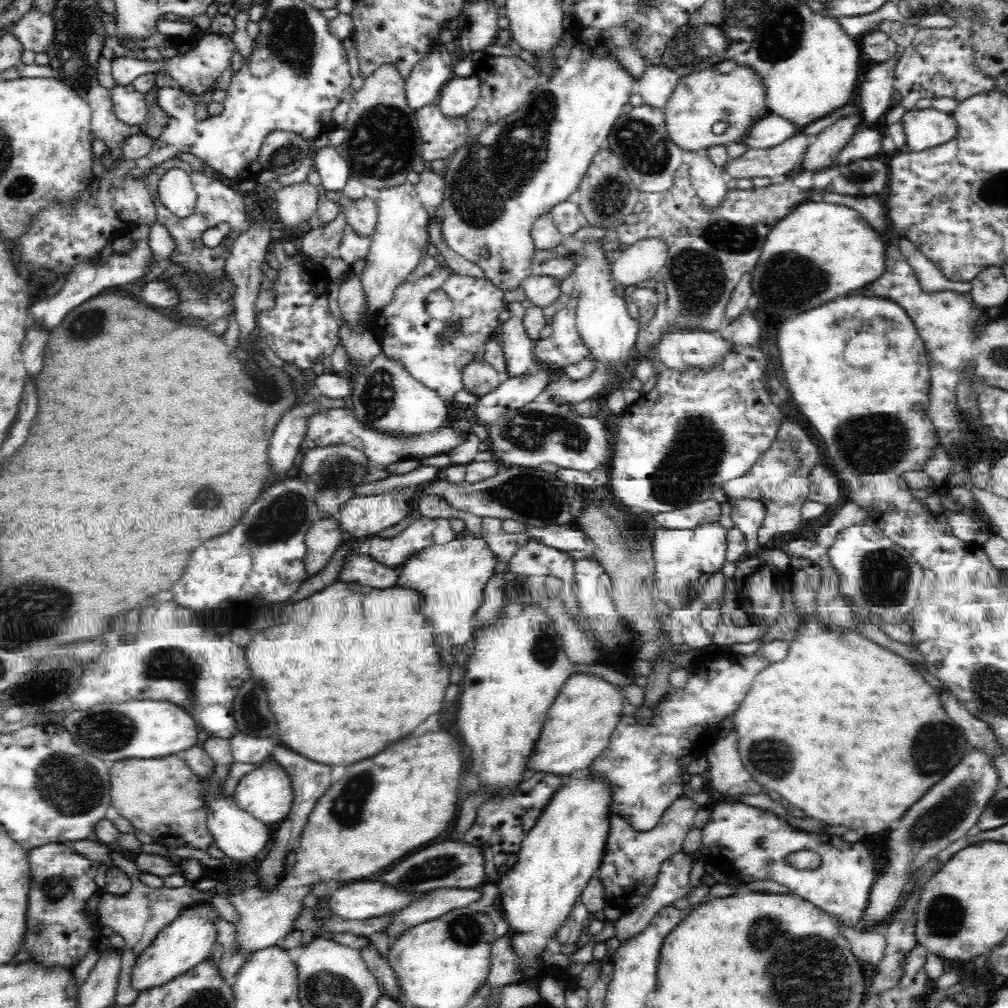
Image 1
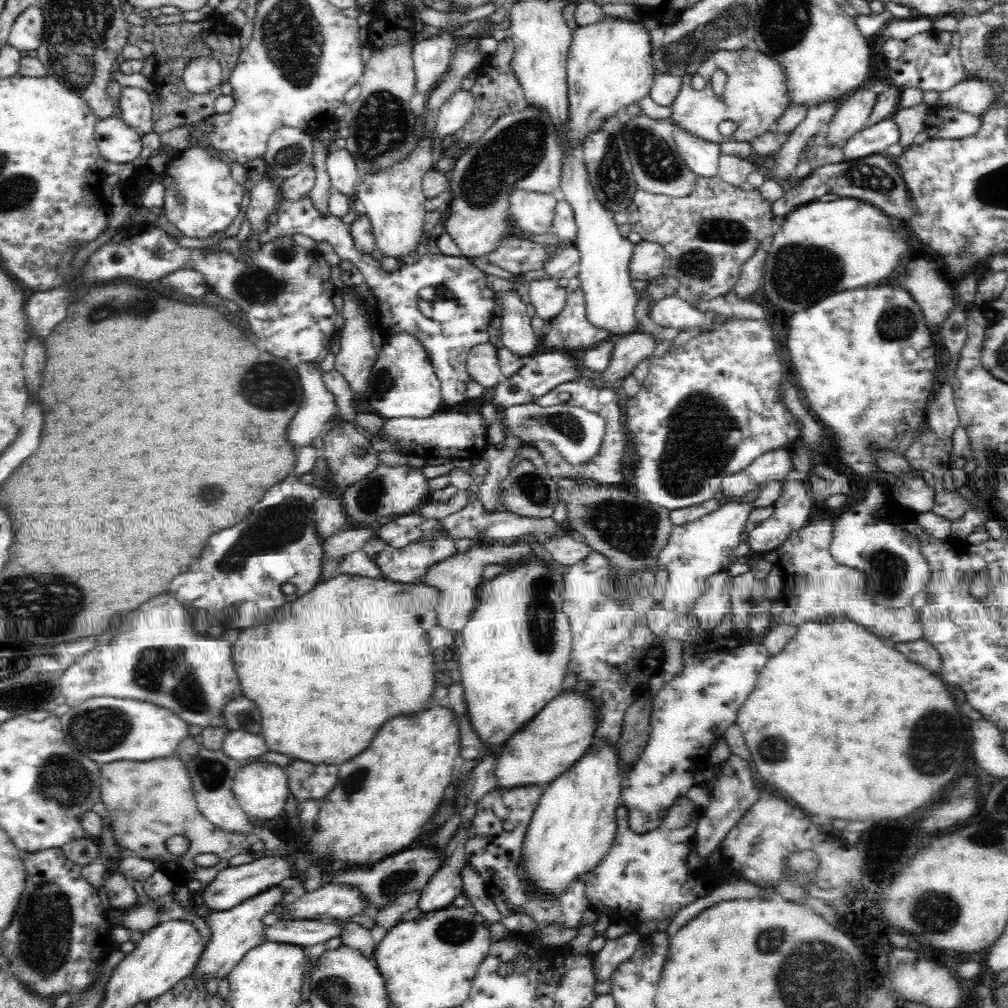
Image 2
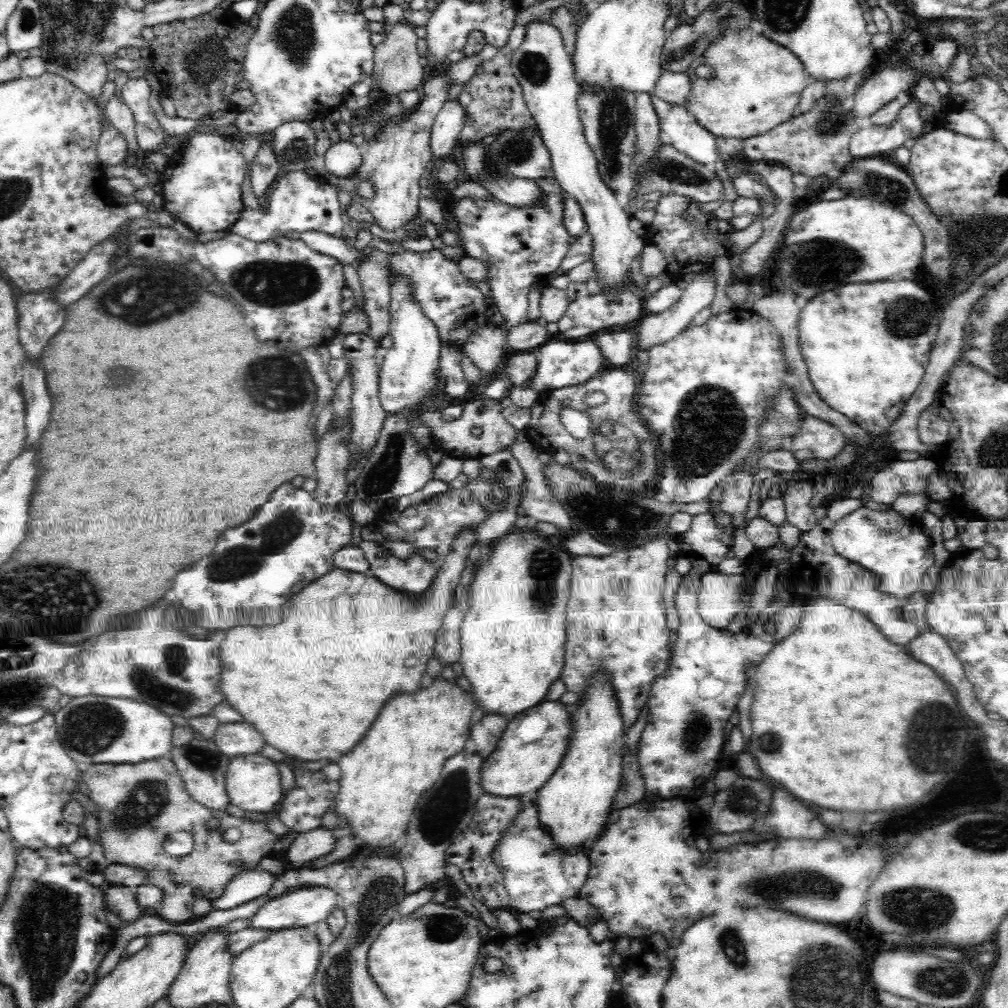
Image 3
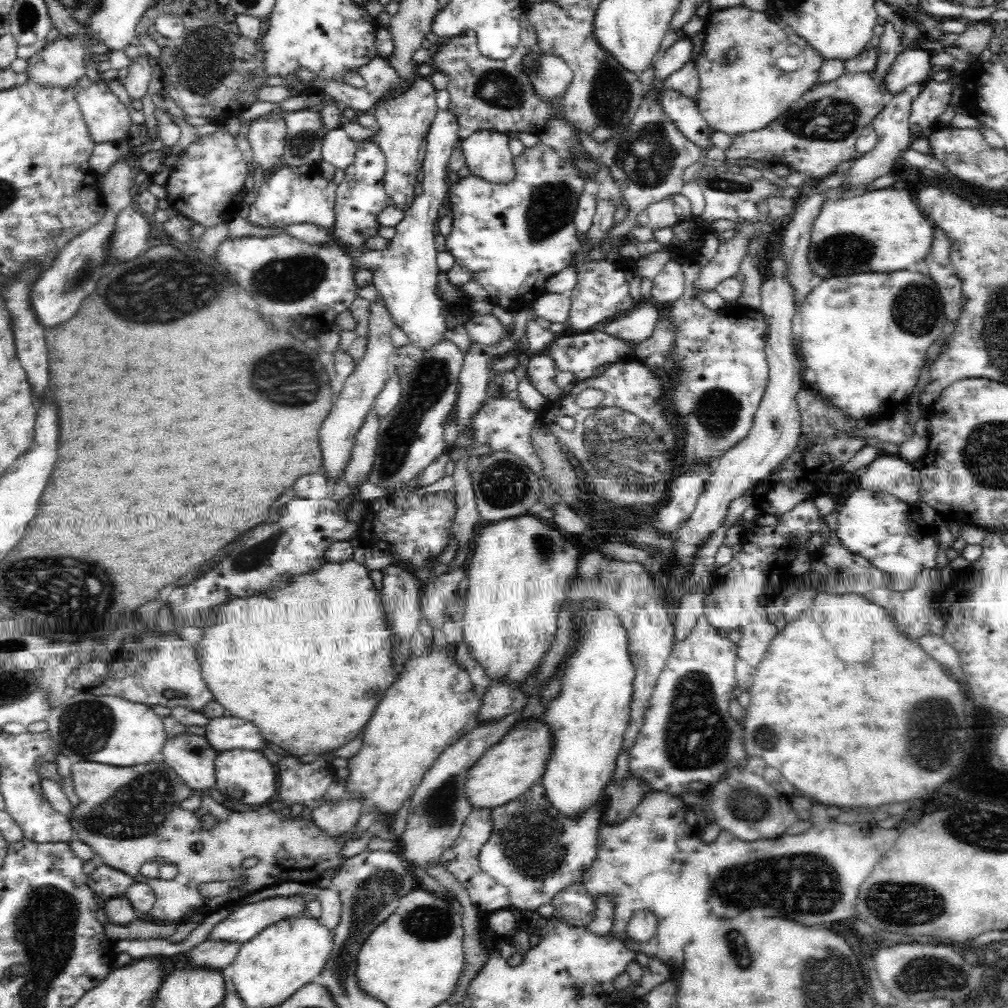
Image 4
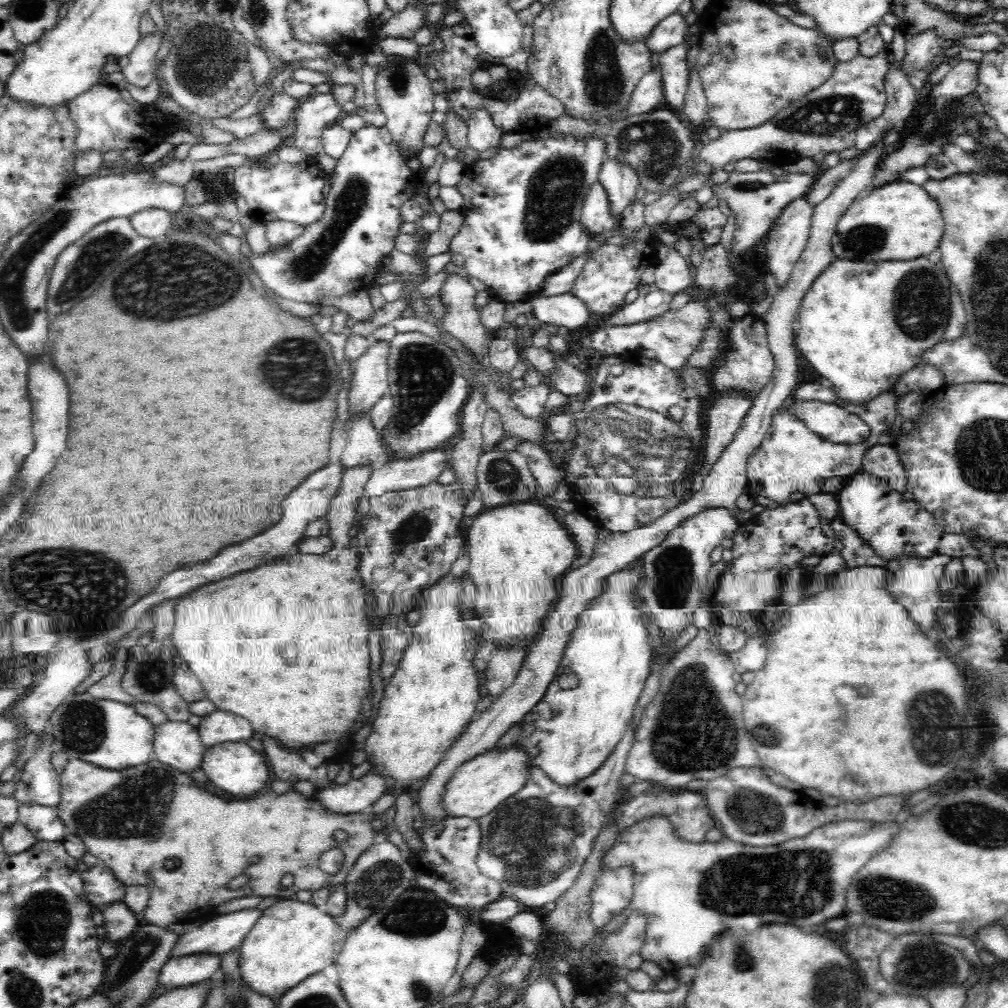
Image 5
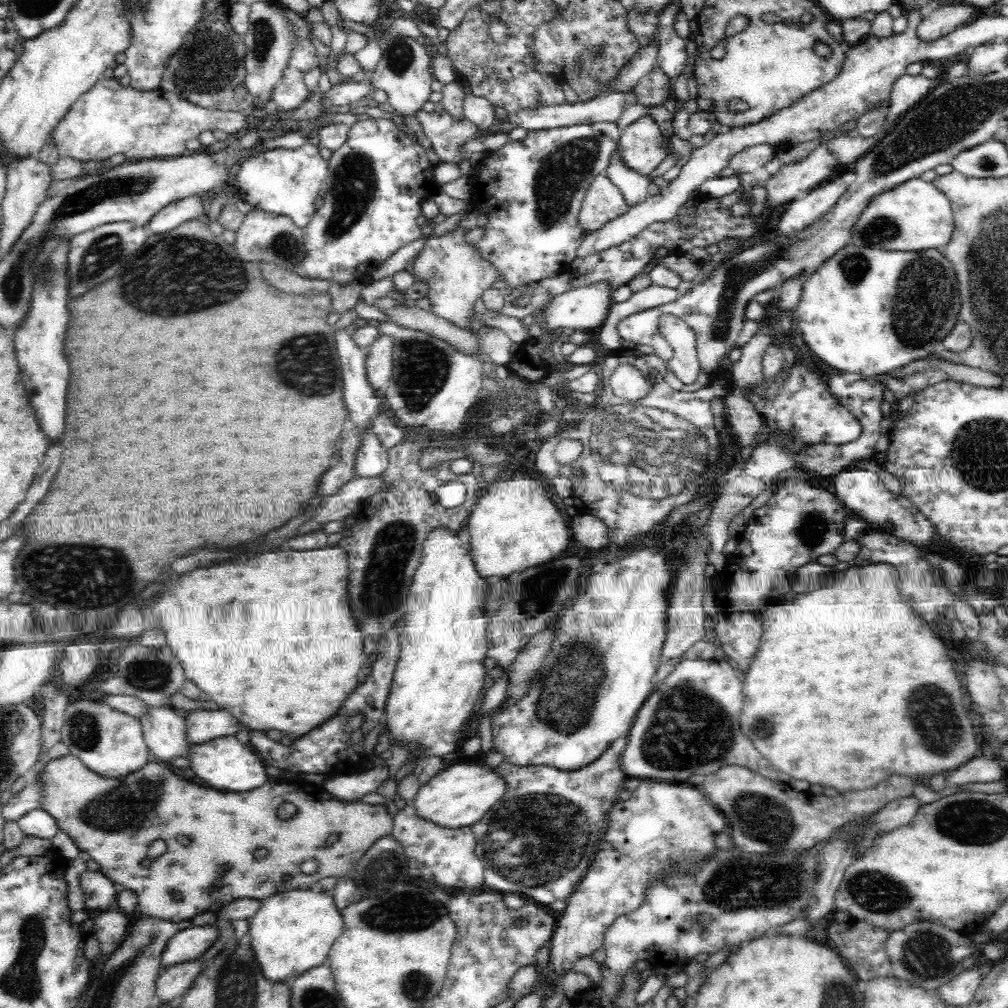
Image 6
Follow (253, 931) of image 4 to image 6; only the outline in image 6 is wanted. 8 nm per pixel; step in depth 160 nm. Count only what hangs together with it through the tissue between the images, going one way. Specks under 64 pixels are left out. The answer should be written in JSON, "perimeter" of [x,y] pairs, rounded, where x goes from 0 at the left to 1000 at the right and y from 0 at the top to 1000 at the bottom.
{"perimeter":[[[214,918],[194,919],[181,922],[163,939],[160,946],[160,959],[179,955],[200,948],[216,931]]]}

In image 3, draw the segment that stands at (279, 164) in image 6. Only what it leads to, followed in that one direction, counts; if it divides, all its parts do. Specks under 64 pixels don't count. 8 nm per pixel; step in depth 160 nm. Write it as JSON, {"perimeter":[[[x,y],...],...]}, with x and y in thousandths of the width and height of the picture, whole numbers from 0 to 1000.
{"perimeter":[[[302,170],[288,171],[276,180],[274,187],[266,193],[266,204],[257,204],[252,208],[242,205],[228,230],[250,240],[264,240],[284,230],[300,231],[306,228],[339,236],[343,219],[337,210],[334,192],[334,187],[318,177],[308,176]]]}

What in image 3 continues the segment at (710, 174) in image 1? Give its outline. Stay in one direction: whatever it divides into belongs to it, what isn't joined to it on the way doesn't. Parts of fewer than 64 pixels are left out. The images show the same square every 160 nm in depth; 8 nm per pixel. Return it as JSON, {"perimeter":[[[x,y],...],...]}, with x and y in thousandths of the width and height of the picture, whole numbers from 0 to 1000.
{"perimeter":[[[648,91],[644,94],[660,138],[687,160],[707,166],[715,155],[711,150],[711,137],[706,131],[692,123],[688,113],[678,104],[663,103]]]}

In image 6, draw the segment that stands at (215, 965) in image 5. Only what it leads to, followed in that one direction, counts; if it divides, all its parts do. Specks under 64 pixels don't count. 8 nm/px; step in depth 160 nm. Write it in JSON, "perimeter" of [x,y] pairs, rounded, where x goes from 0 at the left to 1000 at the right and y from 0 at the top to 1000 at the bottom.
{"perimeter":[[[190,951],[178,957],[160,959],[157,970],[155,970],[155,987],[159,996],[165,997],[175,995],[188,978],[191,971],[201,960],[201,955]]]}

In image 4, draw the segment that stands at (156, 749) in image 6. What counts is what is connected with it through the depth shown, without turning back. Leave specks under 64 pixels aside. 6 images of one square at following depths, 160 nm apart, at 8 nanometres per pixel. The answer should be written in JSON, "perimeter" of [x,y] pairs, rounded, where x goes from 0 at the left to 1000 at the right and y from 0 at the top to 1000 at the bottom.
{"perimeter":[[[179,728],[175,732],[166,730],[161,744],[163,749],[163,757],[171,761],[175,768],[183,774],[183,776],[196,786],[203,786],[203,792],[207,791],[205,785],[214,781],[214,769],[212,769],[212,756],[215,753],[215,746],[207,738],[203,730],[188,728]]]}

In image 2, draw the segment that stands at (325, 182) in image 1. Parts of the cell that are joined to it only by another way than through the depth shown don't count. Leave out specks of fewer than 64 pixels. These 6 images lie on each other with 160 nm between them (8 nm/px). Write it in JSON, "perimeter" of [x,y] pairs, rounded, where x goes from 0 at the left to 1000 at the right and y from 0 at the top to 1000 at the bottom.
{"perimeter":[[[343,147],[330,148],[324,153],[323,170],[327,174],[328,185],[341,195],[352,194],[352,181],[355,174],[353,163]]]}

